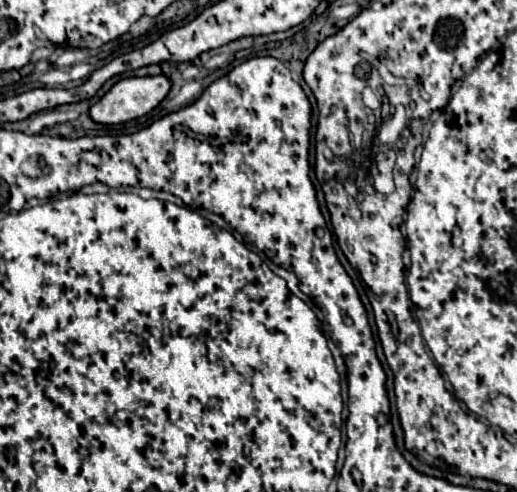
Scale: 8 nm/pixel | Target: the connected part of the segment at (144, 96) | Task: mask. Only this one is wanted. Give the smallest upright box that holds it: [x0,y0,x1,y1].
[89,75,171,125]

